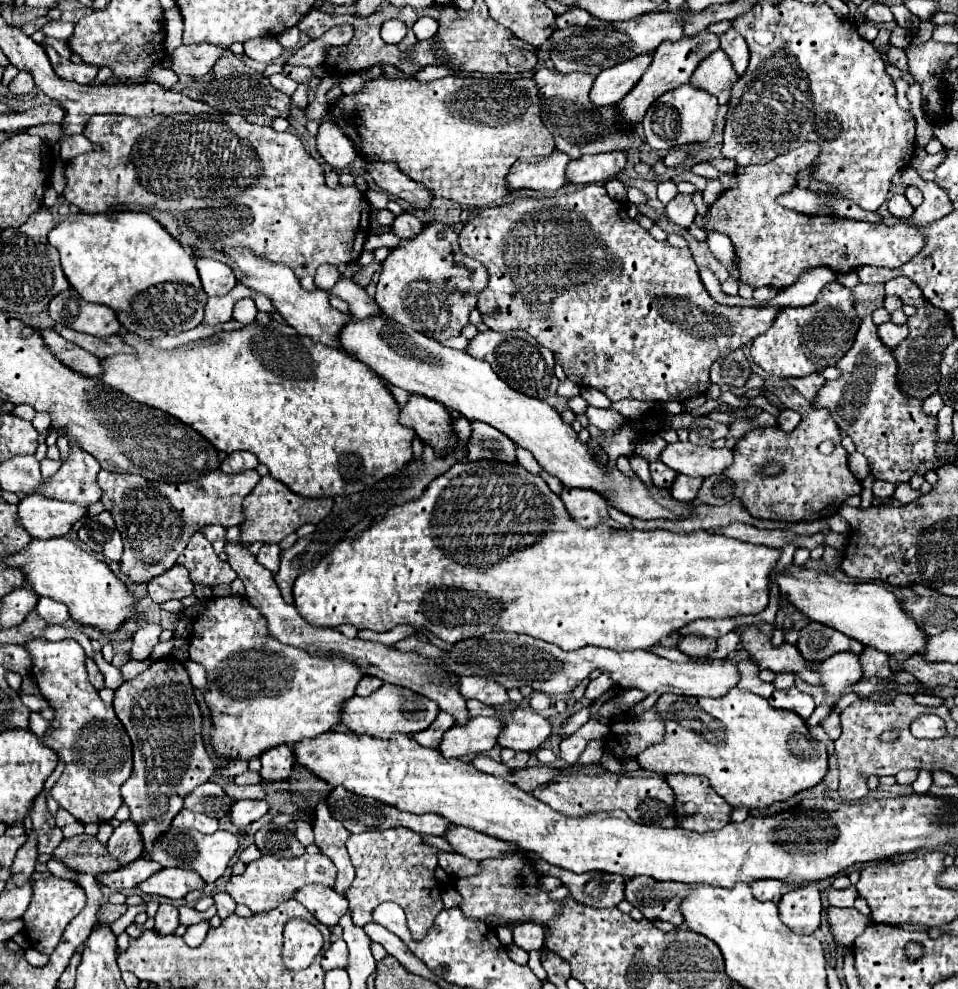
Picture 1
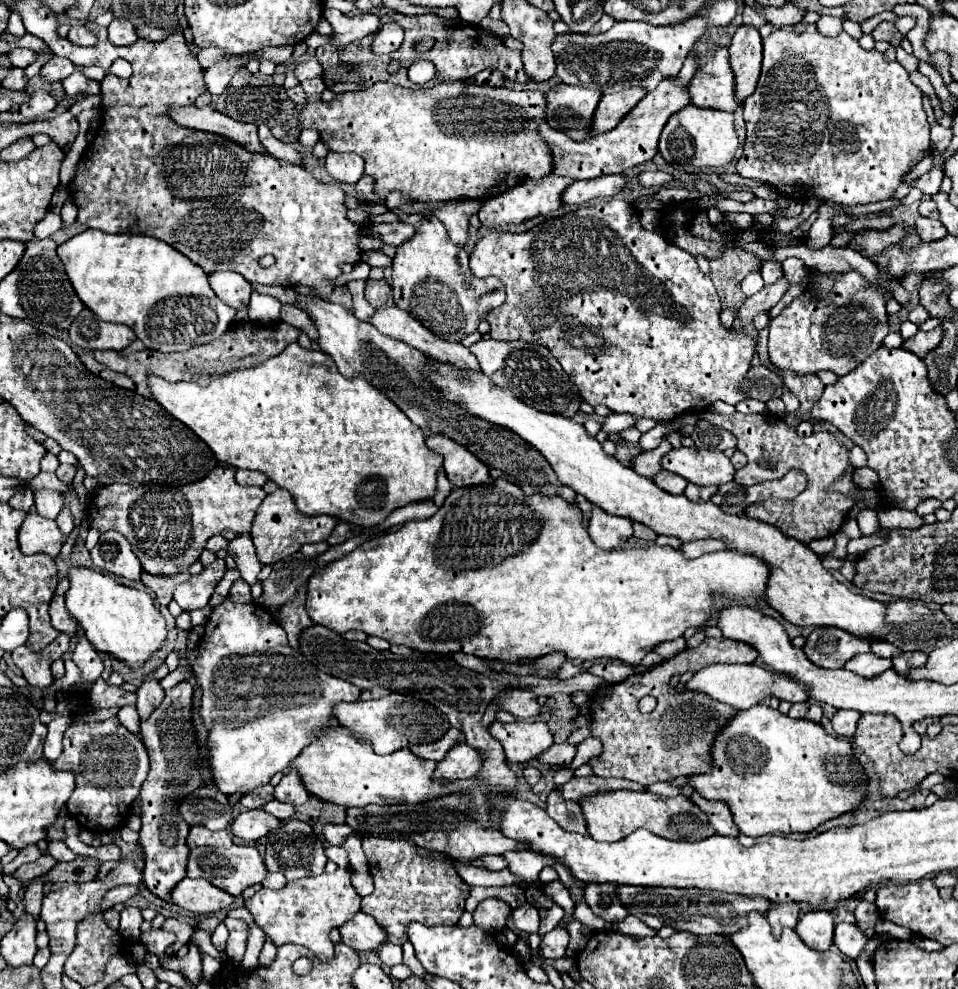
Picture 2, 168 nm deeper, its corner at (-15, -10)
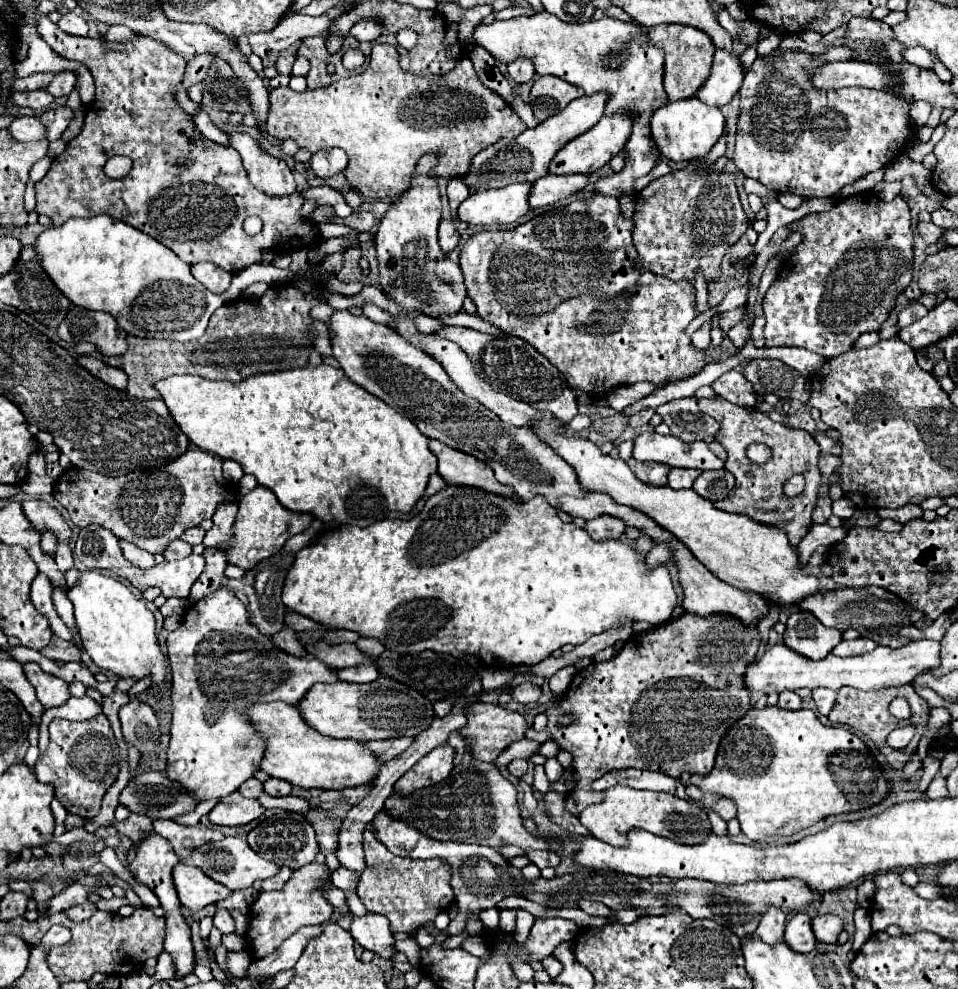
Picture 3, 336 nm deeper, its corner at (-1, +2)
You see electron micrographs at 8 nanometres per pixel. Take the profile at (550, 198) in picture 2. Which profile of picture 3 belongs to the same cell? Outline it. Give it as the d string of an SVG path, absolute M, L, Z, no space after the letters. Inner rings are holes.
M509 184L505 188L489 188L469 196L459 206L459 218L469 226L487 226L487 224L511 224L529 212L529 188L531 184Z

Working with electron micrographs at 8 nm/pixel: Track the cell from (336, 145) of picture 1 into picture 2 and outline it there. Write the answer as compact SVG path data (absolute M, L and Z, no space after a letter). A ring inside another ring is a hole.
M329 152L325 158L325 168L327 172L337 180L337 182L347 182L355 184L363 176L363 160L357 154L351 152Z

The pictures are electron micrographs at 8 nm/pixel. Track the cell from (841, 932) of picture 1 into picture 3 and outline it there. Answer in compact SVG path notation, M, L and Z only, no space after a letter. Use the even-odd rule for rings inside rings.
M825 914L825 916L817 916L811 920L811 928L815 934L817 942L823 944L835 944L837 936L843 930L843 920L837 918L835 914Z

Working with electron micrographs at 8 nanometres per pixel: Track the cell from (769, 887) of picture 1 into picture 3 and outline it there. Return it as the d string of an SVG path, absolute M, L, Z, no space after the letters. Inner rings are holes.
M769 908L759 922L757 928L757 936L759 940L763 940L769 946L775 946L777 942L783 940L783 932L785 932L785 924L787 924L787 914L785 912L777 912L777 908Z

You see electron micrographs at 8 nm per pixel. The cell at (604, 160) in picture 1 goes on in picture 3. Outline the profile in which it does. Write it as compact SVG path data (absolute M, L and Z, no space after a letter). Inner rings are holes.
M547 174L545 178L537 180L537 184L531 186L529 190L529 208L541 208L555 204L557 200L569 198L577 192L581 192L587 186L589 178L587 176L553 176Z

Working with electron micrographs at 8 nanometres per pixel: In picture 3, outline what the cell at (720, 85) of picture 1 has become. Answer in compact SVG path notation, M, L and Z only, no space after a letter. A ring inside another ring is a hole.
M661 24L653 28L643 28L649 44L659 46L665 52L665 76L663 76L663 86L671 102L685 100L697 94L697 90L703 86L711 72L711 58L713 58L713 42L711 38L693 28L693 26L683 26L683 24Z

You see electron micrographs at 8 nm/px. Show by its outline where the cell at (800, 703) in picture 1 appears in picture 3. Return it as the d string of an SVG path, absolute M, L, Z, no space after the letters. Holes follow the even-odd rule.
M781 692L777 706L783 710L801 710L801 698L795 692Z

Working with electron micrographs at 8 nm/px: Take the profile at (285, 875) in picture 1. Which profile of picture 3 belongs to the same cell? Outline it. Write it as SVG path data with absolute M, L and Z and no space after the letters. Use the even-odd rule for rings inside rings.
M313 862L305 868L295 870L291 880L285 884L283 890L279 890L279 892L259 892L255 904L251 906L251 914L249 914L251 926L245 934L247 952L255 960L269 956L273 950L277 950L281 946L283 940L287 940L299 928L325 922L333 912L333 906L325 898L329 884L331 884L329 868Z

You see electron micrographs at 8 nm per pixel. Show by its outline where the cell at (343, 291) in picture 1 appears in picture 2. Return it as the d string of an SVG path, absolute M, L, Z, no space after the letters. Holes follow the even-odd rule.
M395 306L375 310L375 314L369 318L369 324L373 324L379 332L383 332L391 338L403 340L405 344L421 350L423 354L427 354L435 360L451 362L457 368L479 370L479 362L471 354L469 348L465 348L463 344L451 344L447 340L439 340L437 336L427 332L427 328L423 328L419 324L419 320L411 318L407 312L395 308Z

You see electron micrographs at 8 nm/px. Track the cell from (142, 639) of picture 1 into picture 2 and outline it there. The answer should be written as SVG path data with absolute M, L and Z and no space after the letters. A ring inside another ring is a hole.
M155 670L149 672L143 680L143 684L137 690L137 710L141 720L147 718L163 700L163 688L159 684L159 680L155 680Z

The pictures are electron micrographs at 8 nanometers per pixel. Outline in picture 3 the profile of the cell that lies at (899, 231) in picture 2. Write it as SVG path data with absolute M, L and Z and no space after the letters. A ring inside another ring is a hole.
M867 190L841 198L829 212L807 214L789 224L789 228L791 232L799 232L803 240L793 248L793 254L783 260L779 278L765 294L765 346L797 346L831 360L851 350L863 332L877 332L895 308L897 296L913 280L911 212L901 196L885 202L873 190Z

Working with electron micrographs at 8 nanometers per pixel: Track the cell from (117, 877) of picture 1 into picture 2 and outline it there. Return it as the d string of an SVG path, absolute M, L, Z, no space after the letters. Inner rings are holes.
M125 884L125 886L115 886L107 892L107 896L103 896L103 908L101 910L107 910L107 908L113 908L115 904L119 902L127 902L131 896L139 894L139 886L133 886L133 884Z

